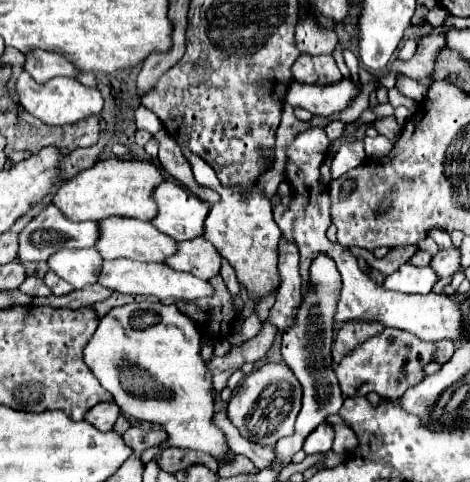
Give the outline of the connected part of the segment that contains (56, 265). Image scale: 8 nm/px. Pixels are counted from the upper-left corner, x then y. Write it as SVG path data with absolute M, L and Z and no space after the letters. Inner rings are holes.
M94 248L60 250L60 254L52 254L52 258L48 258L48 266L74 288L84 288L96 282L102 258Z

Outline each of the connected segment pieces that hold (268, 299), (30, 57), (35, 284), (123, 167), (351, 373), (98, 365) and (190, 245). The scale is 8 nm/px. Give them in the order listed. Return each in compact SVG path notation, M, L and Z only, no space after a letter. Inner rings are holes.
M275 292L270 293L269 295L265 296L258 306L256 306L255 310L260 318L260 322L263 325L266 318L268 318L269 310L275 303Z
M32 50L30 54L26 54L26 64L24 70L30 72L30 76L44 84L48 82L52 76L70 76L76 78L78 76L78 68L72 66L68 60L60 58L58 54L50 54L46 50Z
M28 276L18 286L18 290L24 292L24 294L28 294L28 296L50 296L50 290L46 288L46 284L40 278L34 278L34 276Z
M106 158L90 166L88 170L80 170L76 178L60 184L60 190L52 196L52 204L60 208L66 218L72 220L102 220L106 216L128 216L138 220L148 220L156 216L156 204L152 200L152 186L162 180L158 168L146 160L122 160L122 158Z
M384 328L380 334L358 344L350 354L346 354L340 360L336 368L336 376L338 376L342 394L366 396L368 392L376 392L382 398L398 398L410 386L418 384L424 378L422 364L430 362L432 352L434 352L434 342L418 340L414 334L404 330Z
M132 302L118 308L112 308L98 324L92 340L84 348L84 362L94 372L94 376L100 380L100 384L114 396L114 402L120 406L122 412L160 424L166 432L168 439L161 444L160 453L168 447L190 448L190 450L202 450L212 454L216 460L224 458L224 452L228 450L228 444L224 440L224 434L212 424L214 414L214 394L212 394L212 380L206 370L206 362L200 358L200 332L196 324L186 318L174 304L162 304L162 302ZM136 314L138 326L132 324L132 316ZM148 376L150 382L164 388L164 396L146 396L146 388L138 384L140 394L132 392L136 388L136 378Z
M192 238L188 242L176 242L176 254L168 258L166 264L174 270L208 280L220 270L220 254L204 238Z

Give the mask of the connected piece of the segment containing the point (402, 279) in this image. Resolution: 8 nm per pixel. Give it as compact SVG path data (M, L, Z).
M402 264L394 274L386 276L384 288L396 290L396 292L408 292L408 294L428 294L436 282L436 274L430 266L418 268L412 264Z

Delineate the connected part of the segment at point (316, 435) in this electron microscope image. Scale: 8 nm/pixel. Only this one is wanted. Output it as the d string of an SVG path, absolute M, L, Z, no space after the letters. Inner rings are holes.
M322 422L316 430L312 430L312 434L308 434L308 438L304 440L302 450L306 454L314 454L314 452L328 452L332 448L334 442L334 428L328 422Z

